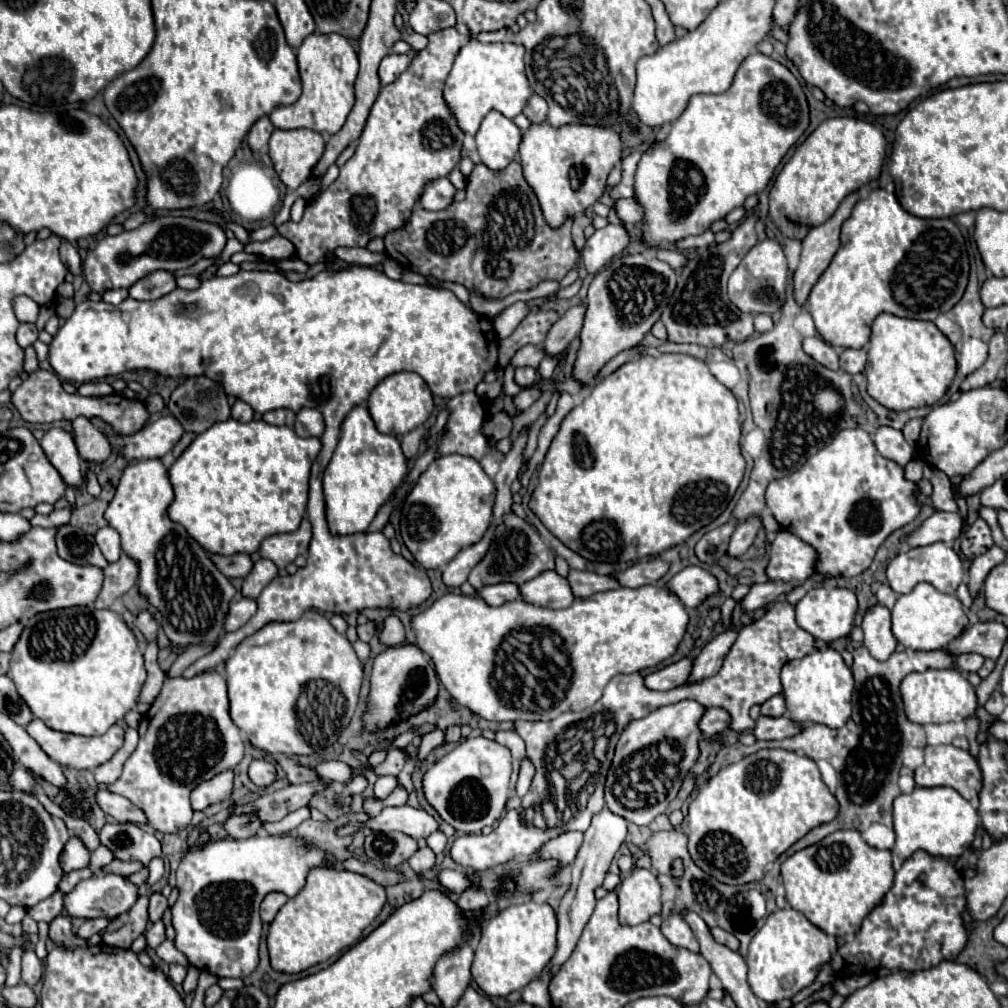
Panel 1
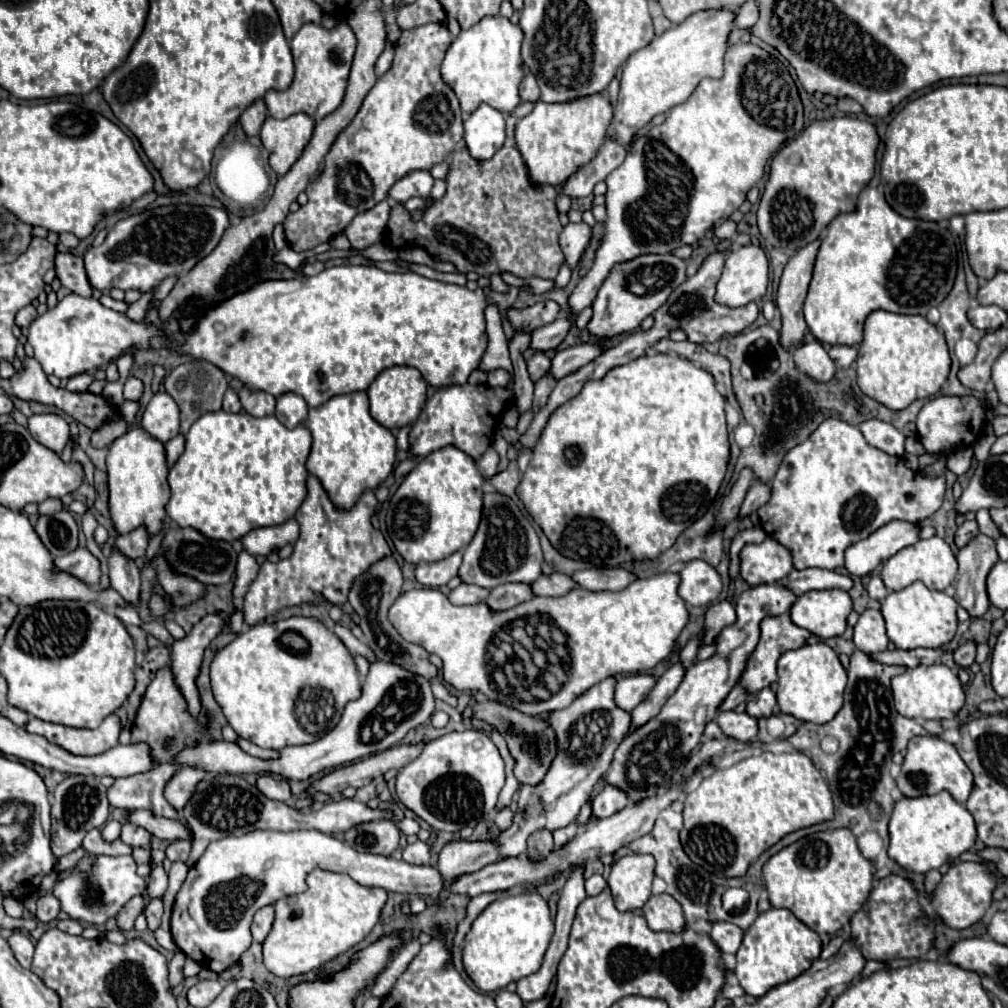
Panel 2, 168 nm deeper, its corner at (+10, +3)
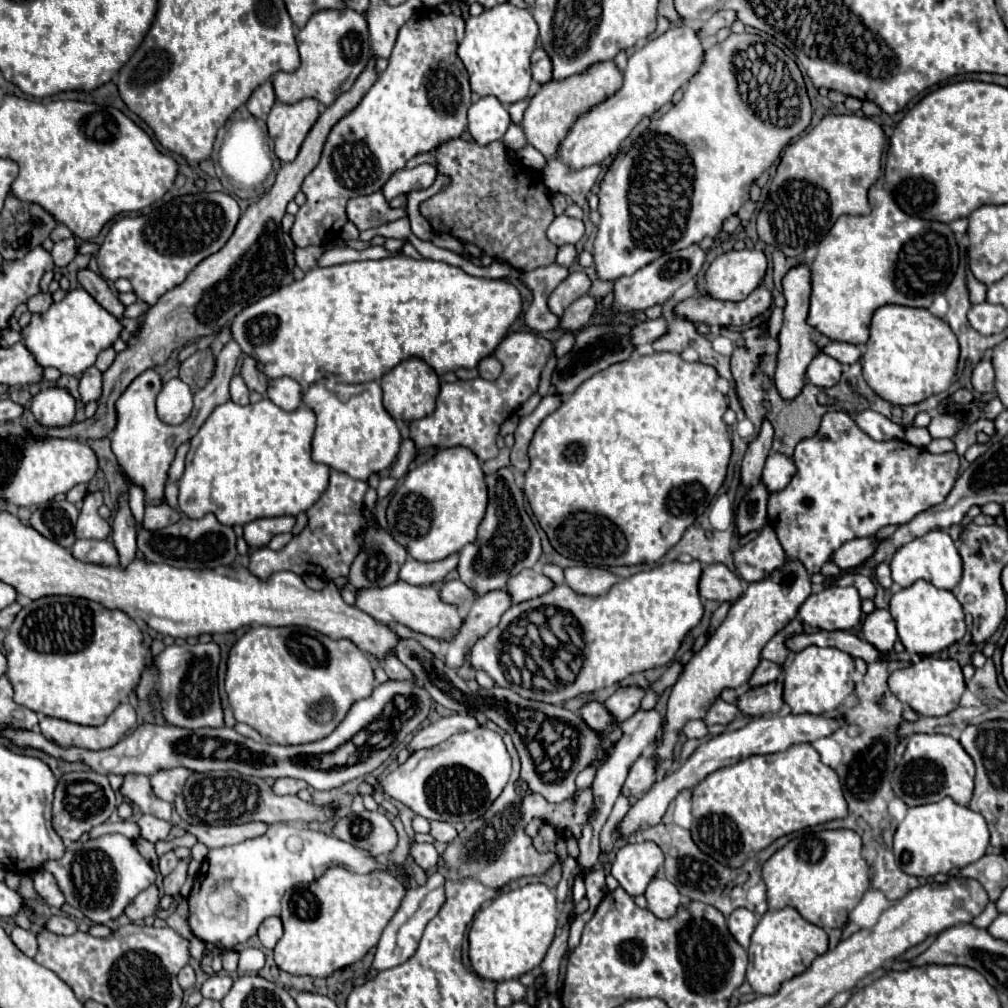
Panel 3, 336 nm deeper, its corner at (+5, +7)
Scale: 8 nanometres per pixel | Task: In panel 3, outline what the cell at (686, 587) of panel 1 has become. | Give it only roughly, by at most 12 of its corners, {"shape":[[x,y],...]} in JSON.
{"shape":[[711,563],[699,579],[699,595],[735,601],[739,577],[723,563]]}

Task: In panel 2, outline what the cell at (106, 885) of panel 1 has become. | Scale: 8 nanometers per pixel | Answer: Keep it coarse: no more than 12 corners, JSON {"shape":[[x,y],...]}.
{"shape":[[84,855],[54,895],[104,925],[146,889],[132,855]]}

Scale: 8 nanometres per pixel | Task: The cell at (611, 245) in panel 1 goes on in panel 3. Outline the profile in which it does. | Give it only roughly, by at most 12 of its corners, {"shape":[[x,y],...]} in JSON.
{"shape":[[557,217],[547,229],[555,245],[575,245],[585,233],[583,221]]}

